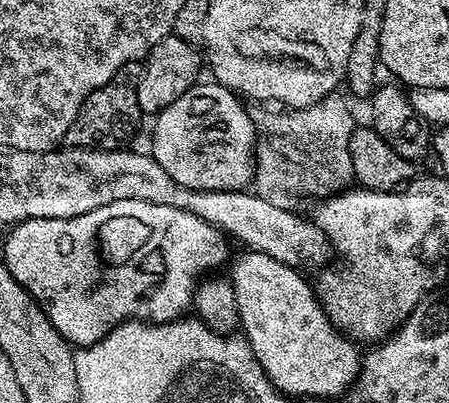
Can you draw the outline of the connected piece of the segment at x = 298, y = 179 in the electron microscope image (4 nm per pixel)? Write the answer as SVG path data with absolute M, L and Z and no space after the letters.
M338 93L328 95L312 106L283 107L273 99L251 99L247 102L248 115L257 126L257 149L254 160L252 187L254 193L271 204L282 205L282 195L296 193L324 199L347 188L355 178L349 153L349 139L356 128L348 105Z

